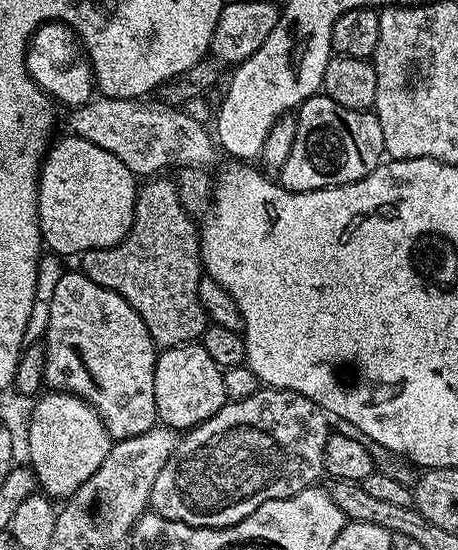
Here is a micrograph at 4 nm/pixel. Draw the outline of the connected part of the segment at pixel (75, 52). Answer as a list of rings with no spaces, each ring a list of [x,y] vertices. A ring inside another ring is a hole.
[[[59,22],[40,25],[29,39],[25,60],[28,76],[55,101],[77,108],[93,97],[96,87],[92,67],[84,55],[79,39],[69,26]]]

